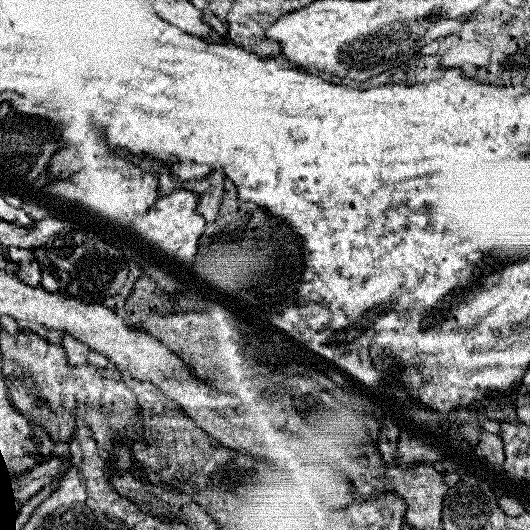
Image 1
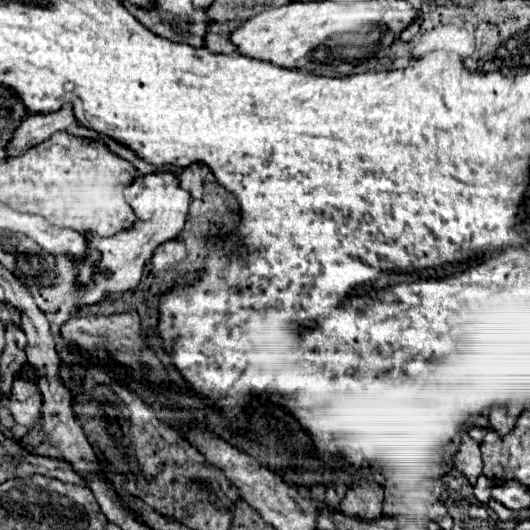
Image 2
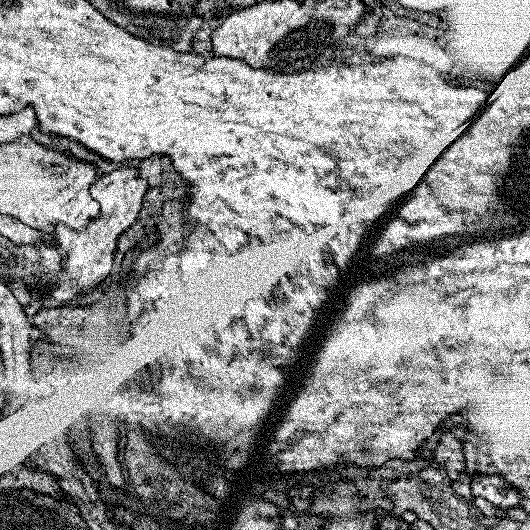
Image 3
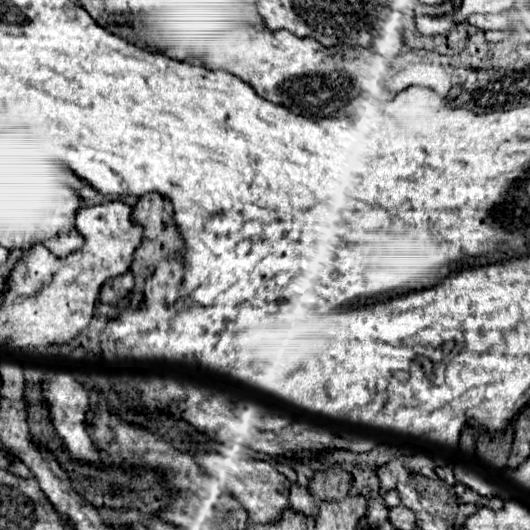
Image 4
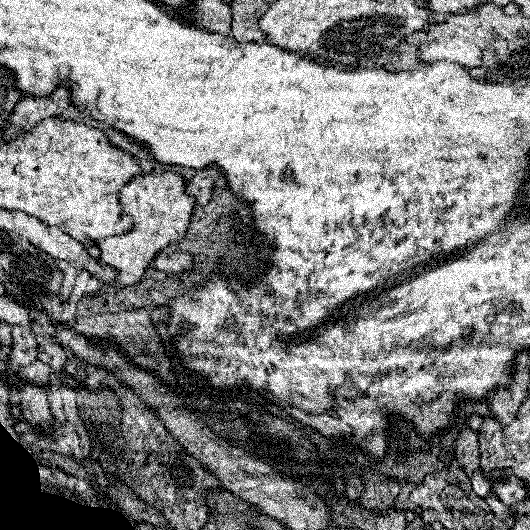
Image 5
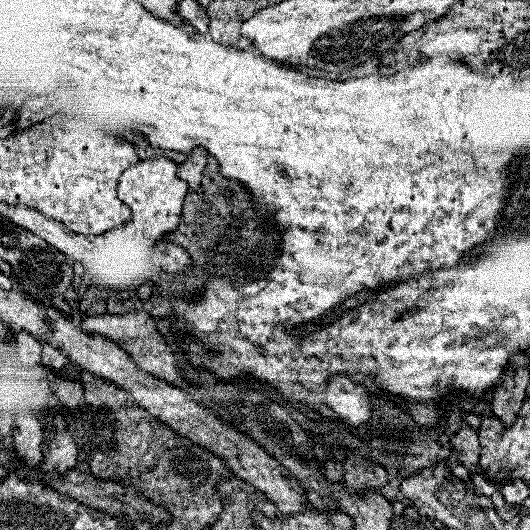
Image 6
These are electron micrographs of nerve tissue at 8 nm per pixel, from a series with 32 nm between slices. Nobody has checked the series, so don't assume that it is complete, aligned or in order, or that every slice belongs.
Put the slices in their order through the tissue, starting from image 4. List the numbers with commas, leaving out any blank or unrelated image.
4, 3, 2, 5, 6, 1

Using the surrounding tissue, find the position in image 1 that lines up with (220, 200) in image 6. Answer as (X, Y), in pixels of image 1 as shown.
(235, 230)

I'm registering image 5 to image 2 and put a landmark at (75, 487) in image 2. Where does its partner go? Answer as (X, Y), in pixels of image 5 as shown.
(76, 481)

